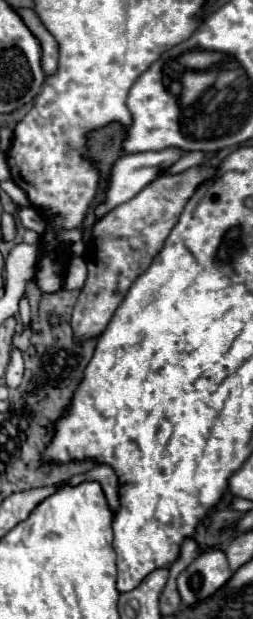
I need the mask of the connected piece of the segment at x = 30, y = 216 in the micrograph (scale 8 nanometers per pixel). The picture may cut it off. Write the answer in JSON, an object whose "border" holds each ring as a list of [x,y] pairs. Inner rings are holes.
{"border":[[[20,207],[18,209],[18,219],[20,219],[20,223],[22,223],[22,227],[26,227],[26,229],[32,229],[32,231],[36,231],[36,233],[42,233],[44,235],[44,229],[48,229],[48,225],[44,227],[44,223],[38,223],[38,213],[36,213],[36,209],[34,207]]]}

